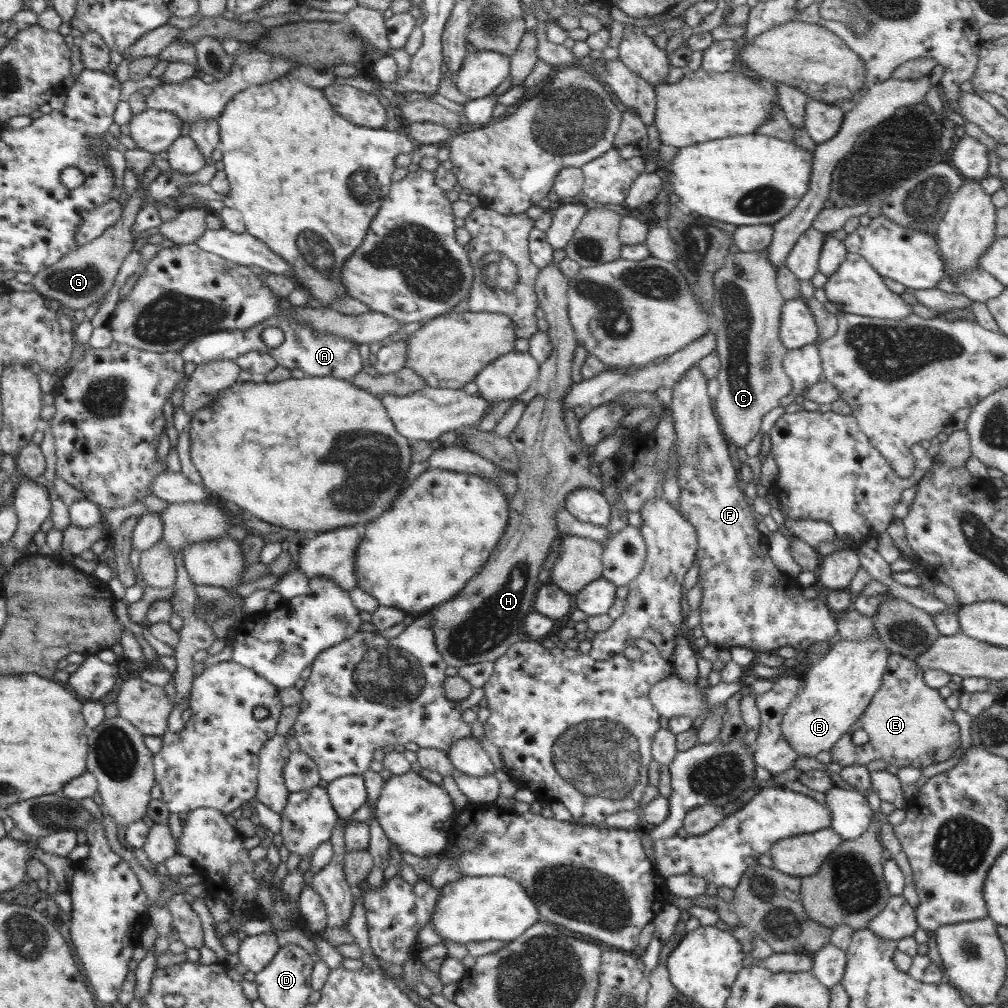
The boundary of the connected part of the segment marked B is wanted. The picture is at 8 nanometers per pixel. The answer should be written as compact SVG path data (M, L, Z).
M876 632L872 638L865 640L835 639L824 658L817 663L803 664L800 693L790 701L780 721L783 738L798 756L814 758L819 752L828 752L849 732L880 689L888 668L888 655L888 648Z

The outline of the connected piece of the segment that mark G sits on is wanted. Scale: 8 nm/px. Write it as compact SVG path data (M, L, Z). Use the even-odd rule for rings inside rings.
M123 149L128 170L134 172L136 180L136 189L134 193L128 197L126 206L118 222L106 228L106 230L95 238L92 242L80 245L74 253L66 254L60 261L46 269L42 269L38 274L34 275L32 284L27 289L31 289L40 293L44 298L57 300L68 308L75 310L85 310L87 306L94 302L102 302L107 292L112 288L118 269L123 261L131 254L134 246L132 236L132 226L136 220L138 210L142 208L142 204L153 204L154 199L149 193L149 188L142 179L146 170L154 166L154 157L152 153L140 149Z

